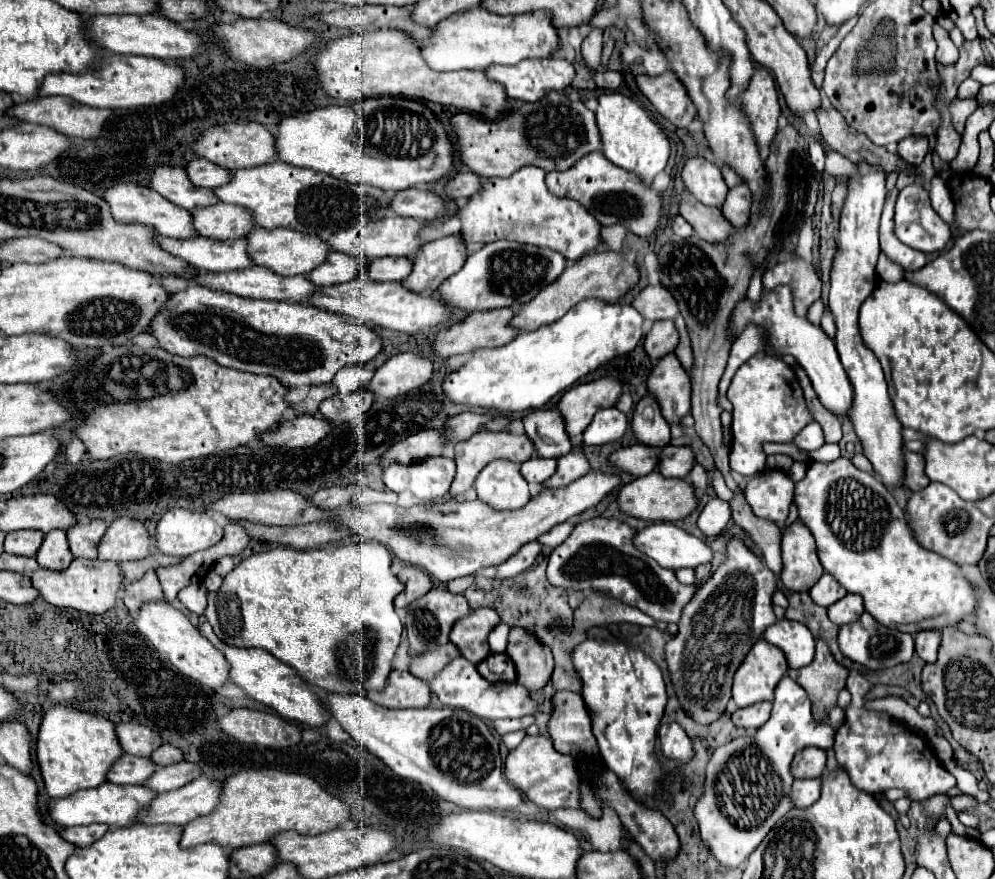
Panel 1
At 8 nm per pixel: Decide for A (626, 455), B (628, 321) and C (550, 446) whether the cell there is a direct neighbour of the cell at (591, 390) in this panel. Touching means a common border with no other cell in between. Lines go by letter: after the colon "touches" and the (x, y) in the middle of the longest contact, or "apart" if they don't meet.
A: apart
B: touches (570, 387)
C: touches (564, 424)

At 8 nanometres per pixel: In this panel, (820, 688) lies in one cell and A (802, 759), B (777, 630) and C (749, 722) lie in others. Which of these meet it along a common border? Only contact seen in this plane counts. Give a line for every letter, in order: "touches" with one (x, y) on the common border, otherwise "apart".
A: apart
B: touches (810, 662)
C: apart

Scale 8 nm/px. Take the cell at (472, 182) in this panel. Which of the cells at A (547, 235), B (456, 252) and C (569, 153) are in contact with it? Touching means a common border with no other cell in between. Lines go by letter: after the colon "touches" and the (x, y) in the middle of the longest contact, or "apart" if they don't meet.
A: touches (475, 192)
B: apart
C: touches (473, 172)

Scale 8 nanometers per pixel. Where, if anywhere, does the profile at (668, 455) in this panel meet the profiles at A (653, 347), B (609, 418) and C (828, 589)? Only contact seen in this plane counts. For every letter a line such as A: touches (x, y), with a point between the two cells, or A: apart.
A: apart
B: apart
C: apart

